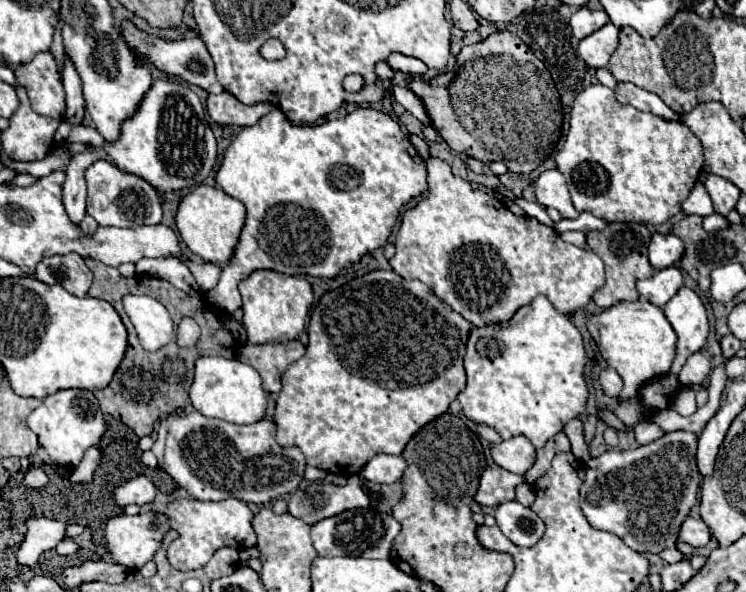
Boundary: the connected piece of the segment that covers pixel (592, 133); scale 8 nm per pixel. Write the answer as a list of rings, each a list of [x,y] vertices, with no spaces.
[[[589,85],[583,89],[571,109],[571,129],[565,147],[555,157],[557,169],[563,173],[573,205],[579,213],[589,211],[607,223],[635,221],[659,225],[681,211],[681,203],[697,183],[703,167],[703,149],[699,139],[681,121],[663,121],[653,113],[643,113],[615,99],[613,89],[605,85]]]

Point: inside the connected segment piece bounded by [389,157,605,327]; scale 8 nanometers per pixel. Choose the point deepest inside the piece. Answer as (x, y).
(484, 262)

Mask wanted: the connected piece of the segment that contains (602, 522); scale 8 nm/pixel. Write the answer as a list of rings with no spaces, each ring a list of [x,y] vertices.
[[[691,431],[665,433],[651,445],[637,447],[633,451],[607,451],[597,459],[587,463],[587,477],[581,485],[581,509],[587,521],[595,529],[609,531],[625,541],[637,553],[661,553],[663,549],[673,549],[679,541],[681,523],[687,519],[691,507],[697,499],[699,489],[699,469],[695,463],[697,435]]]

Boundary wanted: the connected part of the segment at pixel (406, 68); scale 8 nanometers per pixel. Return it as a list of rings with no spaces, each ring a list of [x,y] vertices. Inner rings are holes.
[[[393,53],[387,63],[395,69],[395,71],[401,71],[409,77],[419,77],[419,75],[425,75],[429,71],[429,67],[421,61],[421,59],[415,59],[415,57],[407,57],[407,55],[401,55],[401,53]]]

